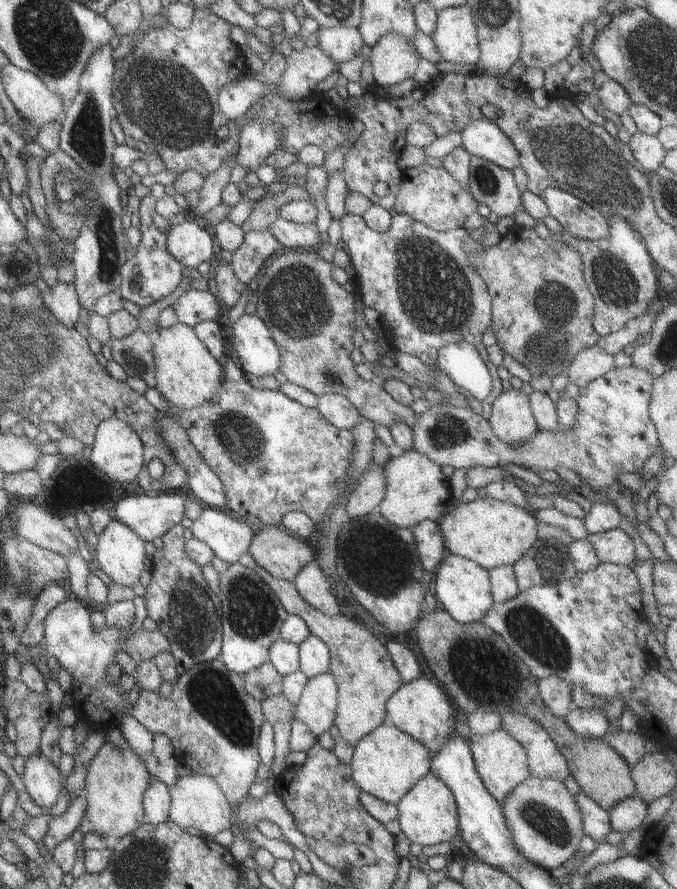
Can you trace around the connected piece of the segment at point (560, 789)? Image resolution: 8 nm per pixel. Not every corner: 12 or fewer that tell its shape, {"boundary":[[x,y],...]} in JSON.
{"boundary":[[529,776],[500,804],[514,847],[551,871],[579,849],[562,782]]}

